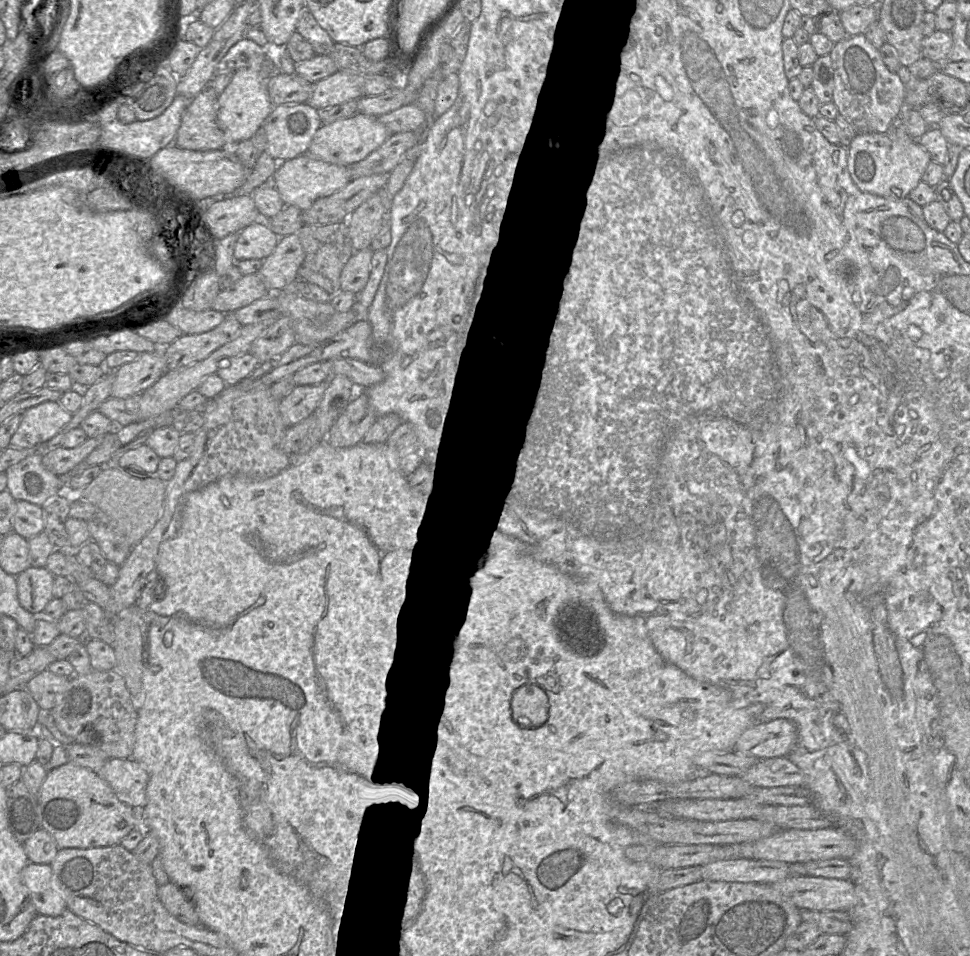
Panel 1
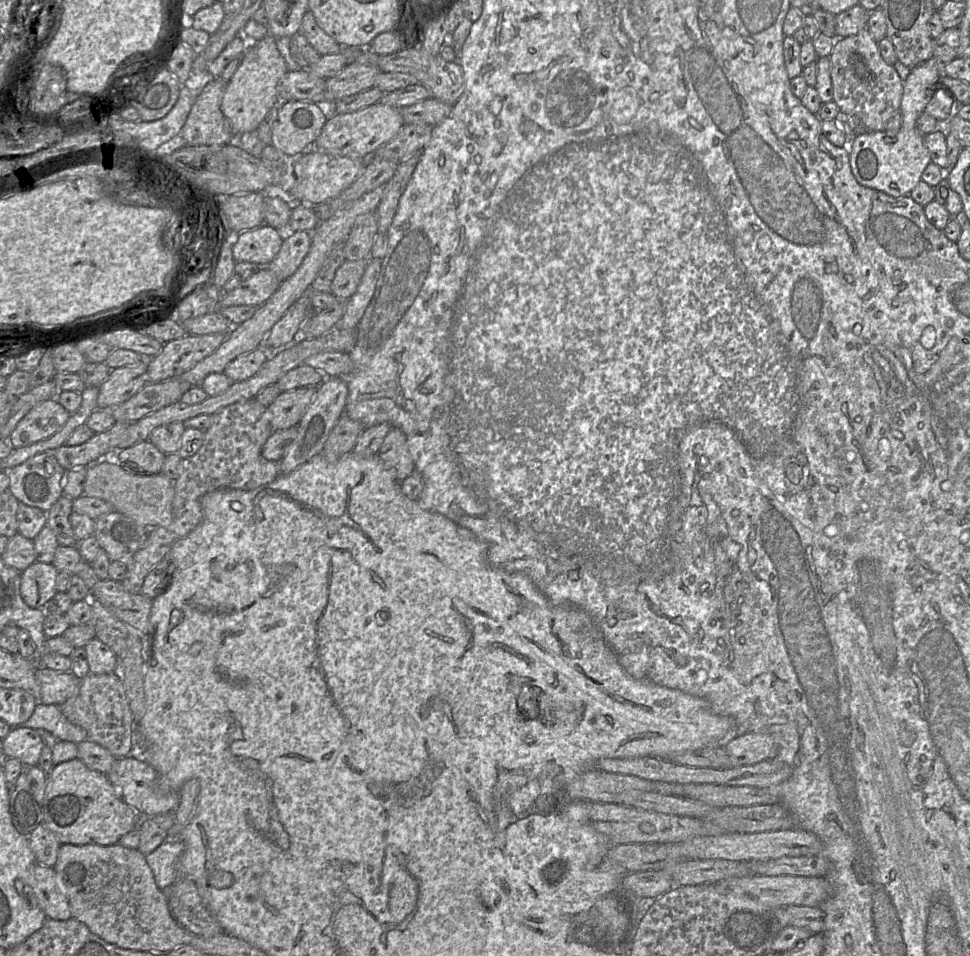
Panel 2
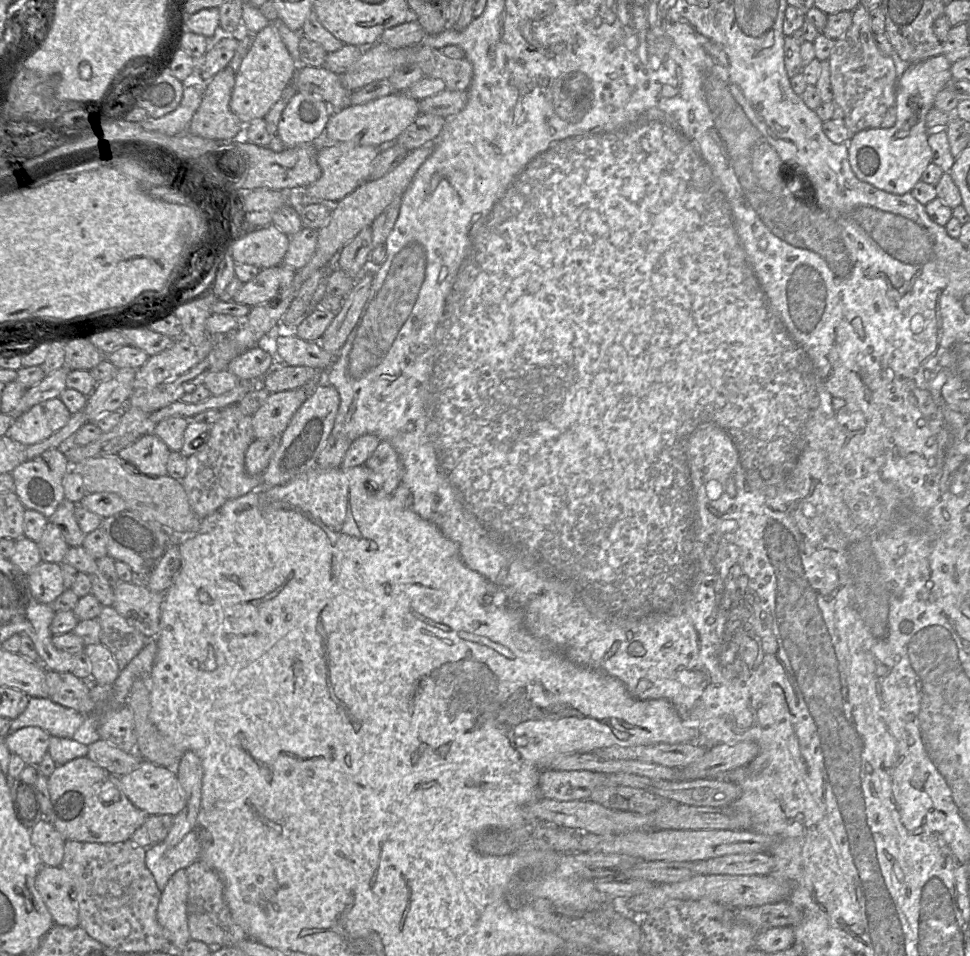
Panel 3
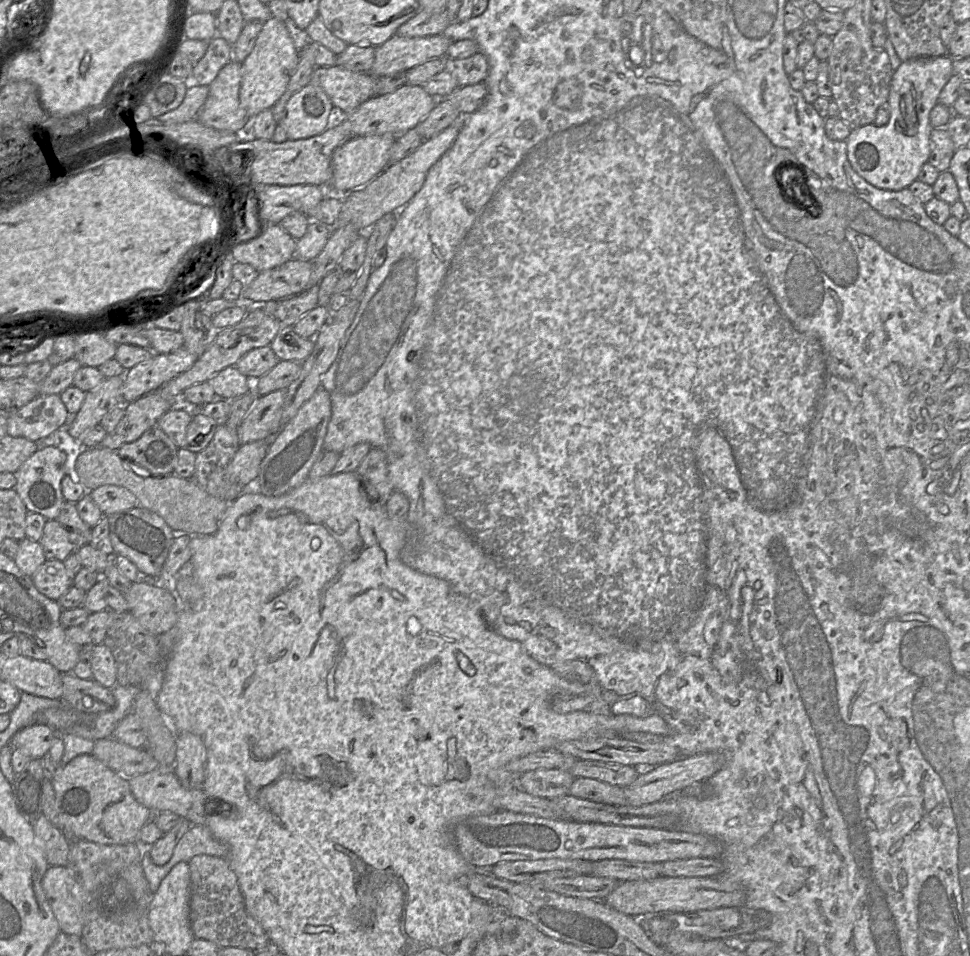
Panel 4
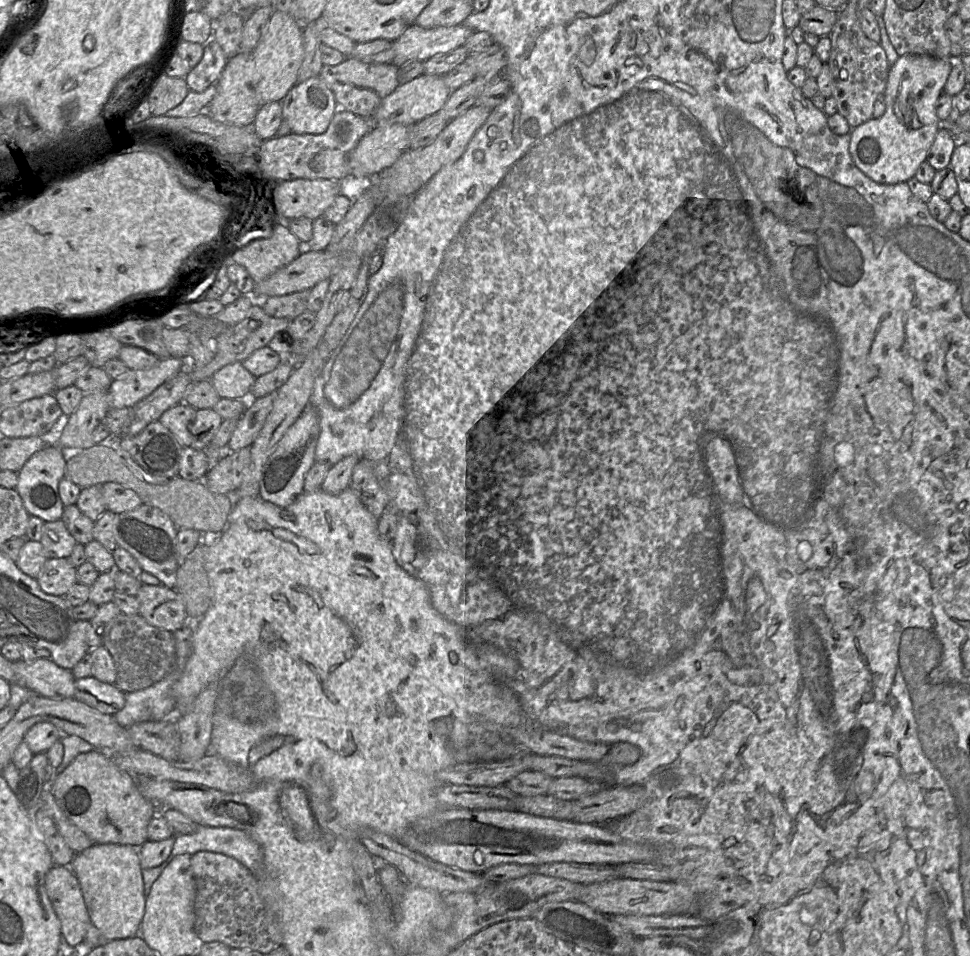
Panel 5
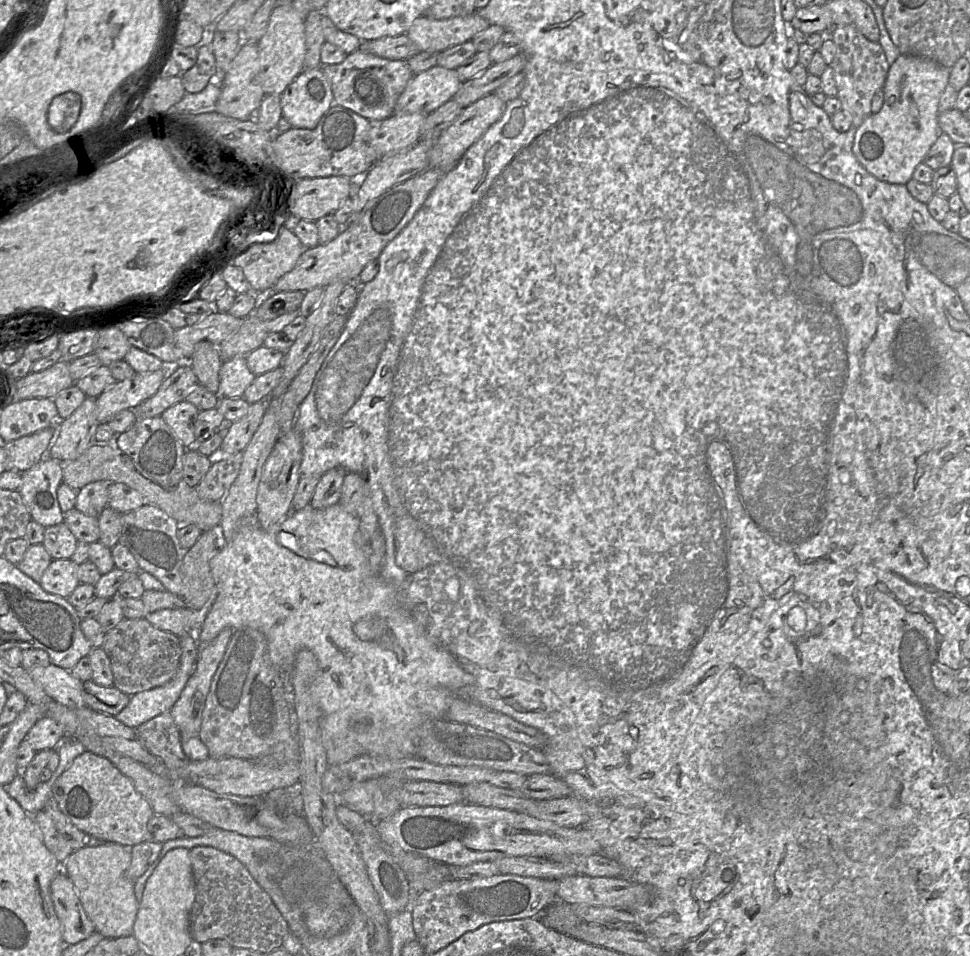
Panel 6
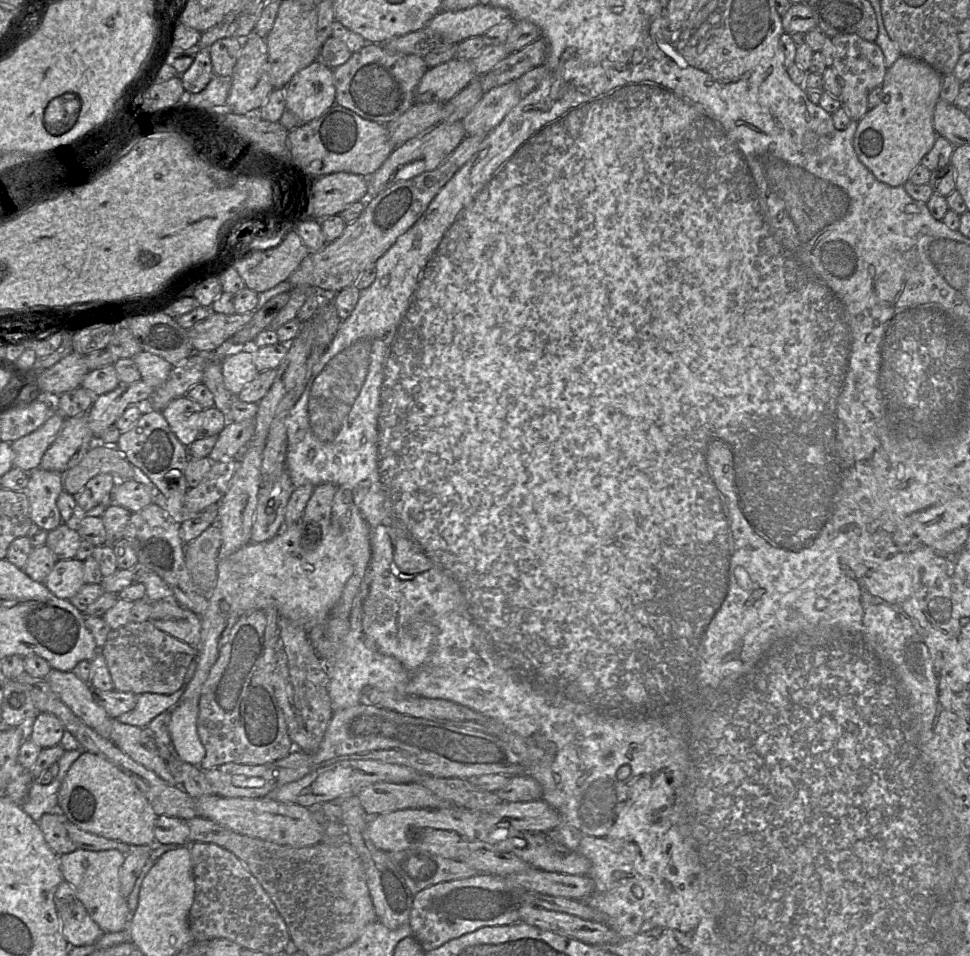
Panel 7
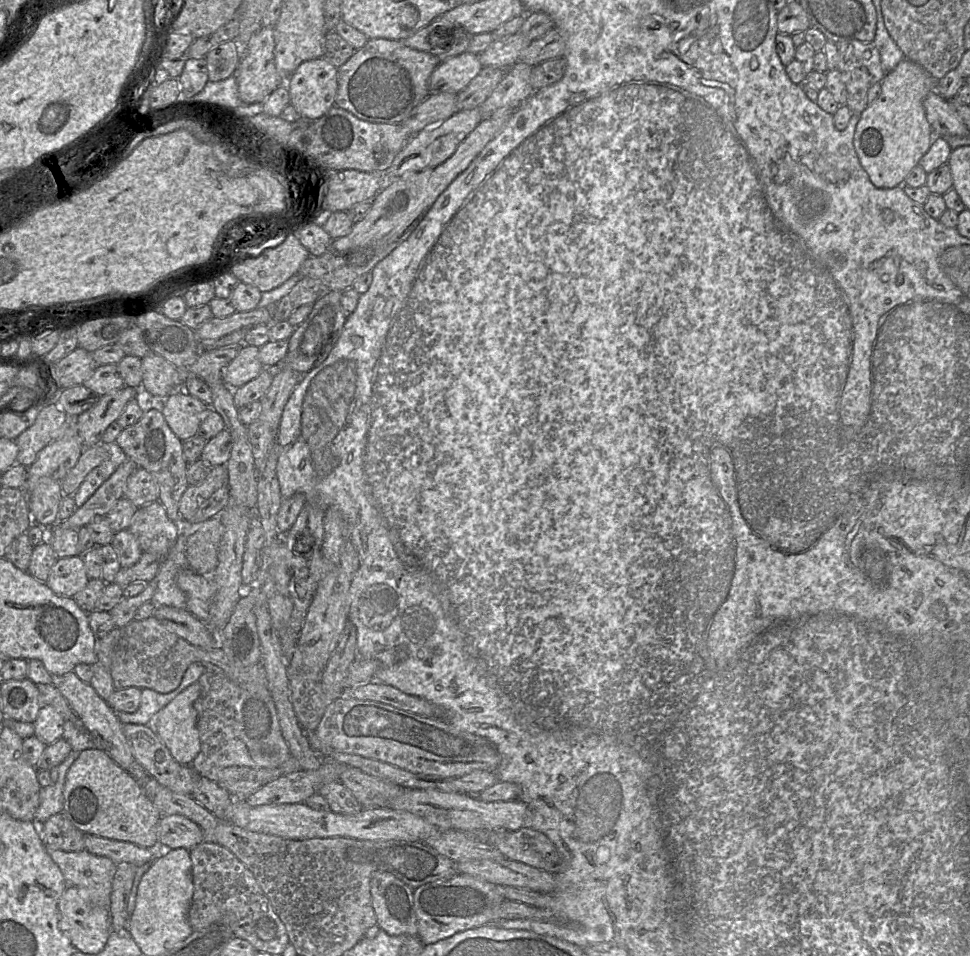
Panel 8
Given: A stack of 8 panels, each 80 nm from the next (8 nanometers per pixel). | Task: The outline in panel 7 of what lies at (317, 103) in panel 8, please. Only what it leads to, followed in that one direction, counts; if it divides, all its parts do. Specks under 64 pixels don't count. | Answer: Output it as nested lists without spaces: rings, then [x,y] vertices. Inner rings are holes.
[[[319,60],[314,61],[297,72],[284,89],[286,109],[294,113],[301,124],[319,118],[324,112],[336,104],[336,88],[334,84],[333,69],[327,67]]]

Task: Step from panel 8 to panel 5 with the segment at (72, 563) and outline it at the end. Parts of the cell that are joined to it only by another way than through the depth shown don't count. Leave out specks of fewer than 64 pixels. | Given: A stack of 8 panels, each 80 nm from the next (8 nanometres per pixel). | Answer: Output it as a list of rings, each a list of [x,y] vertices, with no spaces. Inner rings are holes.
[[[49,558],[44,562],[36,580],[45,593],[63,597],[77,583],[77,568],[68,558]]]

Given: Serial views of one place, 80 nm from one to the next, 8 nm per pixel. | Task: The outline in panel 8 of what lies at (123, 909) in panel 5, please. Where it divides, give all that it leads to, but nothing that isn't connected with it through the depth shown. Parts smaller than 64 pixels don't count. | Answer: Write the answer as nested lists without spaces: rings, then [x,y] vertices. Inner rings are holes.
[[[47,847],[68,885],[79,888],[93,904],[109,908],[117,865],[86,850],[74,852]]]

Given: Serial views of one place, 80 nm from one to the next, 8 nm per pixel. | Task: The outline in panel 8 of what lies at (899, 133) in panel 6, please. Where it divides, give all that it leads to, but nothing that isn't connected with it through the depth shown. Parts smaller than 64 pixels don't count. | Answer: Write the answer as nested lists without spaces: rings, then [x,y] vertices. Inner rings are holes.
[[[904,58],[885,74],[879,97],[861,113],[854,148],[875,187],[904,188],[907,176],[929,150],[936,135],[927,120],[923,101],[930,91],[936,91],[936,82],[922,66]]]

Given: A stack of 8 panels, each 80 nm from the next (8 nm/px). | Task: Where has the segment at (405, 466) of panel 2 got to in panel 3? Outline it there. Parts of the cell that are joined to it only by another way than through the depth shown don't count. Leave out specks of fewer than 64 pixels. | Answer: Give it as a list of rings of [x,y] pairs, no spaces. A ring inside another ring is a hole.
[[[380,441],[364,465],[376,475],[383,493],[391,495],[401,484],[403,465],[398,453],[389,442]]]

